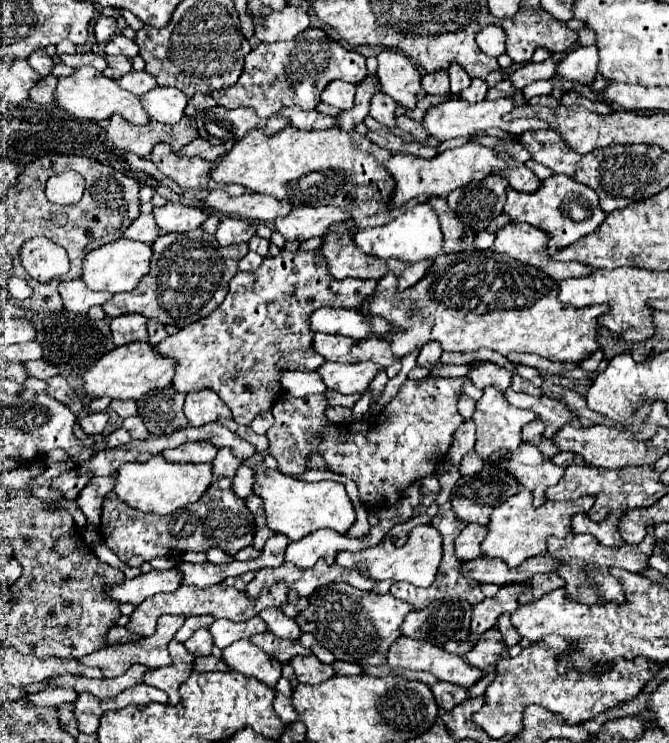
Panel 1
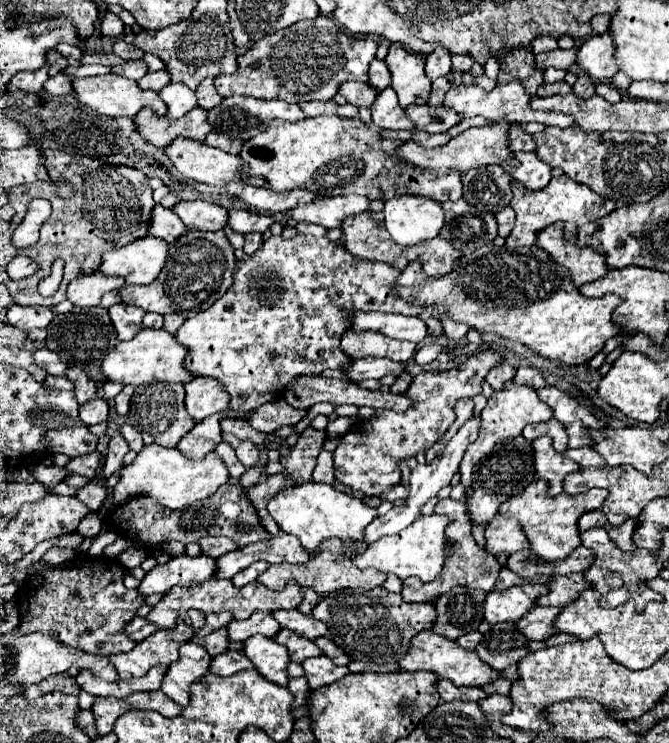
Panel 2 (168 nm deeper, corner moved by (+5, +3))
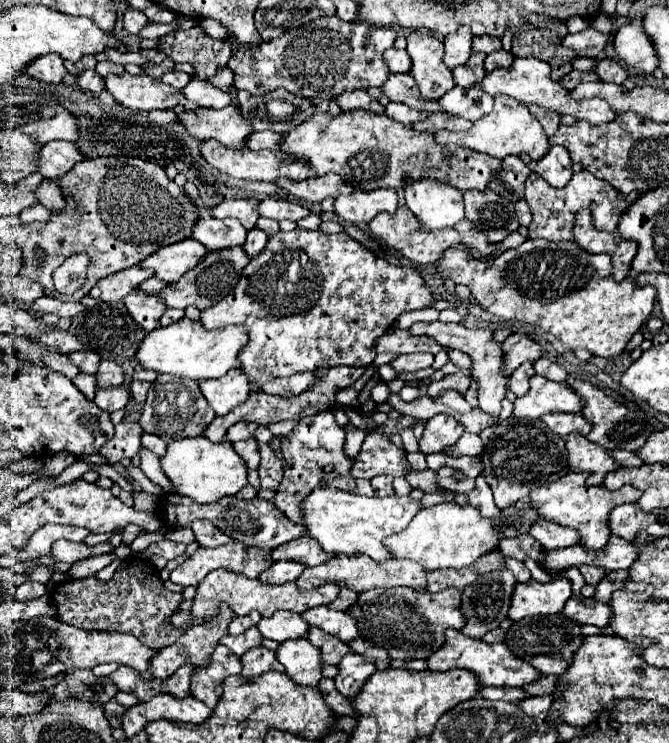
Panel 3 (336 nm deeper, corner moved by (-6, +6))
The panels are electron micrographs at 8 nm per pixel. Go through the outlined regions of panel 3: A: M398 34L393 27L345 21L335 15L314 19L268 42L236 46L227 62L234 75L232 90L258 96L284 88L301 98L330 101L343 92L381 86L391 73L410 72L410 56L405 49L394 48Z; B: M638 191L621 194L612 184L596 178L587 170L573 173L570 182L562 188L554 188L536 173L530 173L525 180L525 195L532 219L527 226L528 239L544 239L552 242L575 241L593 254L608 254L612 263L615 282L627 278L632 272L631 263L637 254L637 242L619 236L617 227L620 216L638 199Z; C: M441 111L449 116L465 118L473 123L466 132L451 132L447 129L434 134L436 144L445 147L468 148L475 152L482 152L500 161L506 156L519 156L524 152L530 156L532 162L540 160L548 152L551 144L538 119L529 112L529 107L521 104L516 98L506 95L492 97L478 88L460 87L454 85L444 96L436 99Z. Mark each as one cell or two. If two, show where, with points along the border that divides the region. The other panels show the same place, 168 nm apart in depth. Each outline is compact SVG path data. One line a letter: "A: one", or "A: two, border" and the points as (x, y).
A: two, border (393, 47), (386, 49), (382, 55), (383, 62), (391, 72)
B: two, border (615, 232), (594, 228), (585, 208), (574, 216), (573, 240)
C: two, border (493, 97), (492, 108), (473, 123)

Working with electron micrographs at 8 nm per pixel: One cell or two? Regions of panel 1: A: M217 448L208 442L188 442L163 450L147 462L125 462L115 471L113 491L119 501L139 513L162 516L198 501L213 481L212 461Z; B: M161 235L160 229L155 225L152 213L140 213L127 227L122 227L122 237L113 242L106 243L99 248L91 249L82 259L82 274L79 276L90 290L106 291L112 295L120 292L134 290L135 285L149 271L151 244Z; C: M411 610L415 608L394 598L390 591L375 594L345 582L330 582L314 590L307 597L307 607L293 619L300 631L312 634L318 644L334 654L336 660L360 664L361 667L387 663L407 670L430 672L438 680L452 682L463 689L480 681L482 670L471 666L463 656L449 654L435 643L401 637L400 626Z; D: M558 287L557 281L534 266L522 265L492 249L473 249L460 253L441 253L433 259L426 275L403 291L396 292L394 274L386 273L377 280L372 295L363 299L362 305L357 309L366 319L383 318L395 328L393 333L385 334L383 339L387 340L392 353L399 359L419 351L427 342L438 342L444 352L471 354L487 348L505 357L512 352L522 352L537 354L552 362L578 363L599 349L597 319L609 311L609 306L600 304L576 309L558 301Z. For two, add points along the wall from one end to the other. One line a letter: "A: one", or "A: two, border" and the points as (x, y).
A: two, border (160, 455), (168, 461), (180, 463), (210, 463)
B: two, border (122, 237), (143, 241), (150, 245)
C: two, border (400, 637), (387, 649), (386, 662)
D: one

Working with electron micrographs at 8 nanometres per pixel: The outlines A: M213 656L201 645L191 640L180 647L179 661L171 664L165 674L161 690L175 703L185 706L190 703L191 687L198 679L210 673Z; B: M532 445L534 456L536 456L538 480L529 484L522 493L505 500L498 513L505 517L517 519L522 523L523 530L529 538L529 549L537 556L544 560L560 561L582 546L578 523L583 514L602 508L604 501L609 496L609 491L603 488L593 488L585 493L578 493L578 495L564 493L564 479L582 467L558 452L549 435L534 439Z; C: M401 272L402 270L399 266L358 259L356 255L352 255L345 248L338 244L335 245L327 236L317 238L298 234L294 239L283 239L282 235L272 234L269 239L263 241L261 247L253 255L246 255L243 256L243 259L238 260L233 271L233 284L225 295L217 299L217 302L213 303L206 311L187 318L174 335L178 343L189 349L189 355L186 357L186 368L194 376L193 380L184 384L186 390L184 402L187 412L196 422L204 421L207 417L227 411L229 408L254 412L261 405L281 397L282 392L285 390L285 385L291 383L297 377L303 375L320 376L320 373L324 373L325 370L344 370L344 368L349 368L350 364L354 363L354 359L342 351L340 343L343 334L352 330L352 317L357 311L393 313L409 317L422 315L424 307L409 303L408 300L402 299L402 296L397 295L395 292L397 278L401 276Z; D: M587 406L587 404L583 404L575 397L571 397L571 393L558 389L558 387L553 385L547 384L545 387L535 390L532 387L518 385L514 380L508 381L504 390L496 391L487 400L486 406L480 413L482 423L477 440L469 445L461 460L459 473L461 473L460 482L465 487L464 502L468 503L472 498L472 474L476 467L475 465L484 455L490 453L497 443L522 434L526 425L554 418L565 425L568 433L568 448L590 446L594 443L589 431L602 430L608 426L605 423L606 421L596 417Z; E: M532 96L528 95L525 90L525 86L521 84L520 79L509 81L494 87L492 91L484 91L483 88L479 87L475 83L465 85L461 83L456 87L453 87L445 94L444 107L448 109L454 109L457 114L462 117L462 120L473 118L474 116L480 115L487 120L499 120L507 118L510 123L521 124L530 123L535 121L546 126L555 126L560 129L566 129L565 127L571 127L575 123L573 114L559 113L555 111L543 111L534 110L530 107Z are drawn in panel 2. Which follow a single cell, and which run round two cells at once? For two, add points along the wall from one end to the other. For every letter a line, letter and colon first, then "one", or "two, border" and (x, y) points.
A: one
B: two, border (538, 478), (540, 477), (545, 482), (549, 494), (563, 493)
C: two, border (194, 377), (201, 375), (214, 378), (228, 393), (230, 407)
D: two, border (536, 390), (538, 396), (550, 408), (554, 417)
E: one

